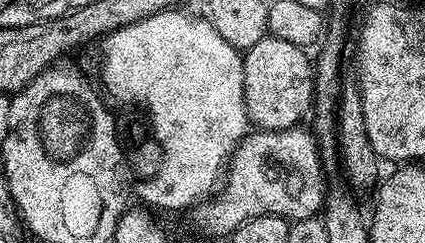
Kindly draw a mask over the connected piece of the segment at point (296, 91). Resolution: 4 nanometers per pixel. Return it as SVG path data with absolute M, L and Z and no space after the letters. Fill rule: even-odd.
M267 36L243 54L245 105L249 122L261 130L295 128L313 106L313 62L307 50Z

